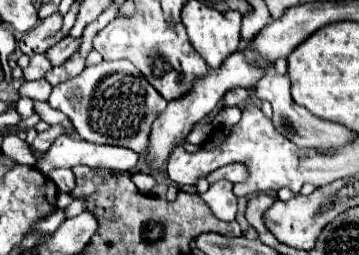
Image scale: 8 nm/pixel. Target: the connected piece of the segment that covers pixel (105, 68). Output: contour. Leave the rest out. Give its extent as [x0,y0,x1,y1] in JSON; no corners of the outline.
[47,60,167,154]

